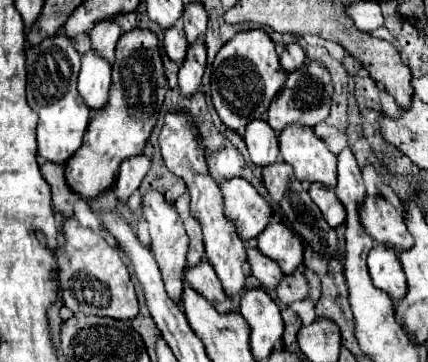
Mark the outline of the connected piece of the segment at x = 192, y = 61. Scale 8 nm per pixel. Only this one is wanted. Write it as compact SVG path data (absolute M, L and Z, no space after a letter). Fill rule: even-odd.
M199 38L199 42L189 44L187 48L187 58L183 62L183 66L179 68L179 88L183 94L191 96L199 90L201 86L201 76L205 70L205 42L203 38Z

